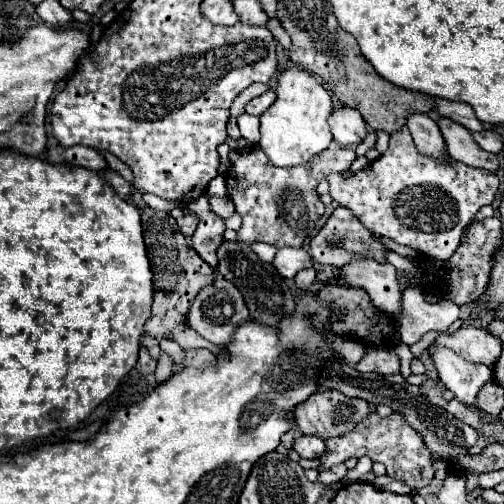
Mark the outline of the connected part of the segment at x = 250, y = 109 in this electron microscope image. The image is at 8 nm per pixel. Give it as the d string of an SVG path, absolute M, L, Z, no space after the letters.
M267 90L265 94L261 94L261 96L257 96L257 98L253 98L247 106L245 106L245 112L247 114L251 114L251 116L261 116L273 102L275 102L275 98L277 98L277 94L273 92L273 90Z

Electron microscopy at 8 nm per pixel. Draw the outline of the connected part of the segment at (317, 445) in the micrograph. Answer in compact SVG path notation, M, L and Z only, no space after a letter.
M299 436L299 438L295 438L293 448L301 458L315 460L315 458L323 456L325 442L321 438L317 438L317 436Z

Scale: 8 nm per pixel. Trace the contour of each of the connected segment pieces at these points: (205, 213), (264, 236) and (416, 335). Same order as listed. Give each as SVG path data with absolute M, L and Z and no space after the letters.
M199 196L197 200L187 204L187 210L191 214L195 214L199 218L197 230L193 234L193 248L197 250L197 254L211 264L213 268L217 266L217 256L215 250L223 240L223 232L225 232L225 222L223 218L219 218L213 210L211 204L207 200L207 196Z
M253 148L251 152L231 150L231 170L225 176L225 182L229 188L229 198L243 216L237 240L243 246L251 246L255 242L267 242L275 248L303 246L305 238L313 236L317 222L325 212L325 204L317 194L319 182L331 172L349 170L353 160L355 152L349 148L327 148L303 166L277 168L259 148Z
M413 286L403 292L401 300L401 314L399 314L399 334L403 344L415 344L421 340L421 336L429 330L445 332L457 318L461 308L453 304L451 300L439 300L435 304L429 304L423 298L421 288Z

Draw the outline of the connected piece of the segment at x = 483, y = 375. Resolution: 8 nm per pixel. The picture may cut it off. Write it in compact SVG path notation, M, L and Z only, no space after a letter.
M447 348L433 350L433 362L439 372L439 380L455 394L459 402L463 402L469 410L481 412L477 406L477 394L483 384L491 382L493 368L485 364L465 362L461 356Z

